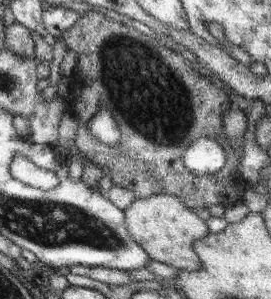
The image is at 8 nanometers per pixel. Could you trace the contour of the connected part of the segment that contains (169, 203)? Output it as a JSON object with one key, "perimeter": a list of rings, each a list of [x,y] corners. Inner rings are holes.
{"perimeter":[[[158,193],[145,199],[135,199],[125,209],[125,226],[134,242],[142,247],[153,261],[171,266],[176,270],[198,271],[202,262],[194,252],[194,243],[208,237],[208,227],[194,209],[184,205],[181,198],[173,194]]]}

